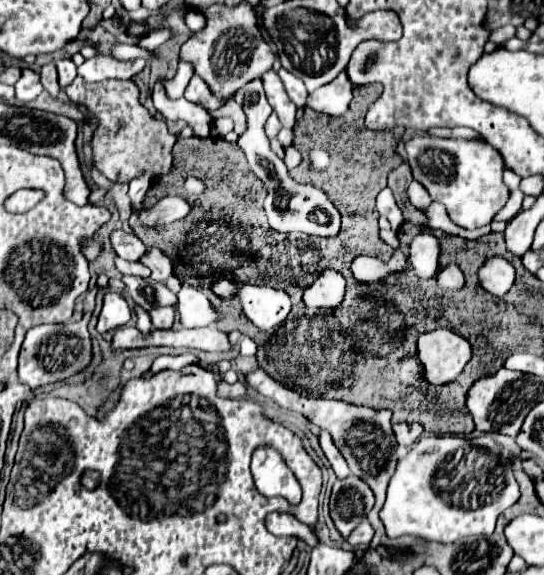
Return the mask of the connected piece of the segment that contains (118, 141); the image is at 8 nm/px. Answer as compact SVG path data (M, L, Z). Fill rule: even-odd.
M76 77L68 87L66 95L72 103L86 107L92 115L98 117L100 125L90 141L94 163L114 183L128 183L132 177L144 173L152 173L152 177L166 175L172 169L172 147L176 137L168 131L164 121L154 119L148 109L142 107L138 99L138 87L134 81L120 81L112 79L102 83L86 83L82 77ZM98 141L108 141L108 149L100 149Z

